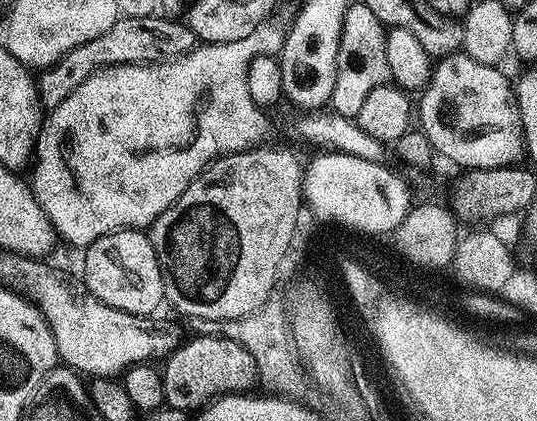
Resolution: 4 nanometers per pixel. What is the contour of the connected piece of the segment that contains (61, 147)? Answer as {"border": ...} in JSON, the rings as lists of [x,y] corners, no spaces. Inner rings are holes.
{"border":[[[264,23],[256,27],[256,31],[244,35],[244,39],[236,39],[236,43],[216,43],[215,45],[199,44],[197,47],[185,53],[183,57],[174,57],[171,61],[160,61],[156,65],[107,65],[105,69],[97,69],[92,76],[84,79],[64,103],[60,103],[55,109],[45,114],[42,122],[42,130],[36,139],[36,156],[32,161],[32,188],[34,198],[44,207],[44,215],[52,223],[52,227],[58,232],[63,242],[75,245],[78,251],[85,250],[87,245],[96,243],[109,233],[115,233],[118,229],[141,229],[153,225],[154,220],[184,191],[190,182],[197,179],[199,173],[217,161],[219,157],[227,157],[229,153],[243,153],[246,149],[256,149],[263,144],[262,141],[270,133],[270,121],[265,112],[259,109],[256,103],[252,103],[252,95],[248,92],[248,67],[252,59],[274,55],[281,50],[284,36],[283,26],[275,23]]]}

